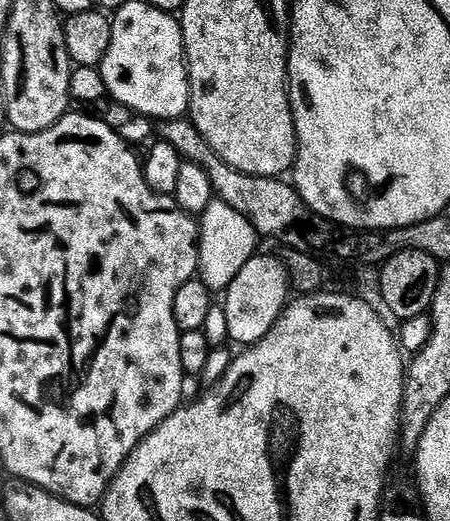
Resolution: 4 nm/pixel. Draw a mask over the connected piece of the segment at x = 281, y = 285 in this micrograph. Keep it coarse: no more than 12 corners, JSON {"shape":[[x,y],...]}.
{"shape":[[256,254],[225,291],[228,337],[256,344],[289,303],[282,259]]}

